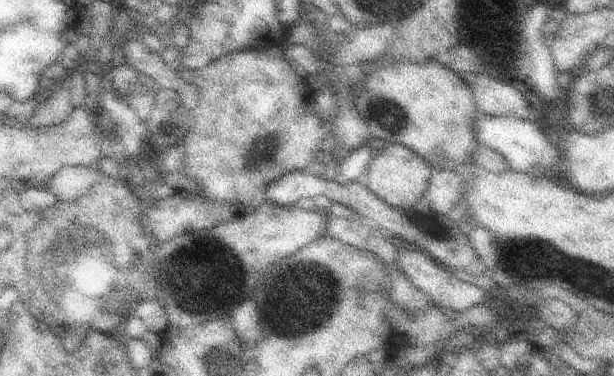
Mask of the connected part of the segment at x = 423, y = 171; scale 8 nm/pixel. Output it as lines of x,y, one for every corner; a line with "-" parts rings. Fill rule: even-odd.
391,143
381,151
375,151
375,157
367,167
365,187
389,207
411,209
413,205
417,205
417,201
425,199
425,193
429,189
429,179
431,179
431,167
423,157
415,155
411,149
407,149
401,143

